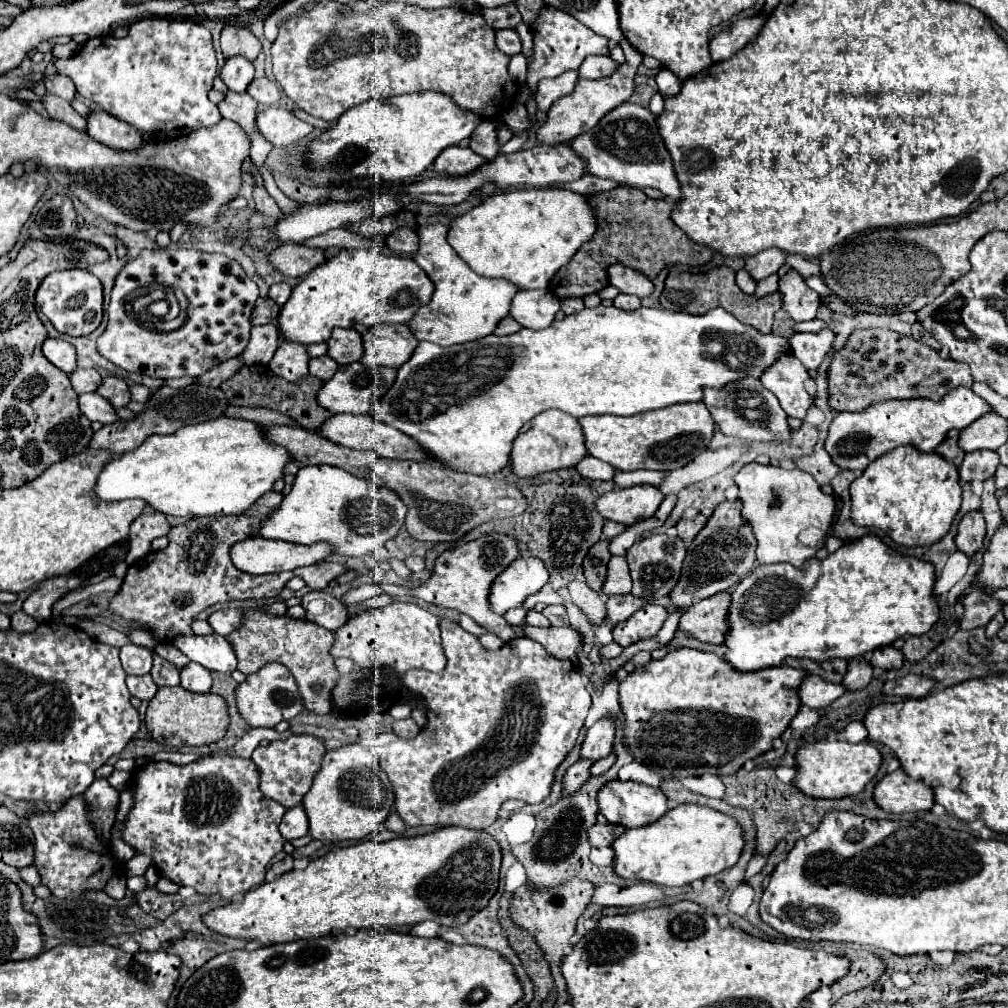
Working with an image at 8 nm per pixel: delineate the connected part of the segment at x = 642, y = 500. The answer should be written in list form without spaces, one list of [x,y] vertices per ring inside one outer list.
[[[646,483],[628,489],[608,491],[596,503],[598,513],[602,513],[604,519],[634,525],[636,521],[652,517],[662,501],[664,495],[660,493],[660,489]]]

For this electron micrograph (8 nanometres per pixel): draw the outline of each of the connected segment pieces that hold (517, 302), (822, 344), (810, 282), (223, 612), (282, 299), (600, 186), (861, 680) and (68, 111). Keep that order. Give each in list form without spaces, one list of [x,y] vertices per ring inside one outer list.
[[[548,289],[518,291],[510,305],[510,315],[528,329],[546,329],[556,311],[560,309],[560,299],[556,299]]]
[[[824,329],[820,333],[794,333],[790,337],[790,347],[794,355],[808,369],[818,369],[824,357],[832,351],[832,345],[834,345],[834,333],[830,329]]]
[[[808,277],[806,279],[806,285],[810,287],[810,289],[814,289],[820,297],[824,297],[824,299],[828,299],[828,297],[832,297],[834,293],[828,289],[828,285],[824,283],[824,279],[822,277]]]
[[[220,609],[220,611],[212,613],[208,617],[208,621],[210,621],[210,625],[214,627],[216,633],[228,635],[242,625],[244,613],[246,613],[246,609]]]
[[[278,283],[278,285],[272,285],[272,287],[270,287],[268,297],[270,297],[270,299],[274,299],[274,301],[282,307],[282,305],[288,301],[290,293],[292,293],[292,287],[290,287],[288,283]]]
[[[580,177],[580,181],[572,181],[572,183],[562,183],[560,185],[562,189],[570,189],[574,193],[580,193],[580,195],[592,195],[592,193],[598,193],[598,191],[606,191],[606,189],[612,189],[612,187],[618,187],[614,181],[606,181],[606,179],[596,179],[596,177]]]
[[[856,657],[848,665],[848,673],[846,673],[844,685],[848,689],[862,689],[872,681],[872,675],[874,675],[874,667],[866,659]]]
[[[48,93],[44,97],[44,107],[52,119],[66,123],[80,133],[86,133],[86,119],[82,115],[78,115],[68,101],[62,101],[60,97],[54,97],[52,93]]]

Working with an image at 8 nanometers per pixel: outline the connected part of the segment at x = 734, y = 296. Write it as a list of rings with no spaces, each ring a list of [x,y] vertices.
[[[714,267],[706,273],[686,273],[686,271],[678,273],[678,271],[672,271],[666,279],[666,287],[662,291],[660,305],[664,309],[684,311],[684,313],[690,313],[690,315],[704,315],[710,309],[722,307],[728,313],[732,313],[738,321],[742,321],[744,325],[750,325],[750,327],[758,329],[760,333],[770,333],[774,313],[780,309],[780,297],[776,293],[772,293],[764,299],[756,299],[754,295],[746,295],[738,289],[738,285],[734,281],[734,271],[730,267]]]

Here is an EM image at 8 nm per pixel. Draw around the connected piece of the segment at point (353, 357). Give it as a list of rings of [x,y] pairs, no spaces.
[[[334,329],[330,339],[328,339],[328,355],[334,357],[336,363],[346,365],[354,363],[362,357],[364,347],[362,347],[362,337],[356,329]]]

